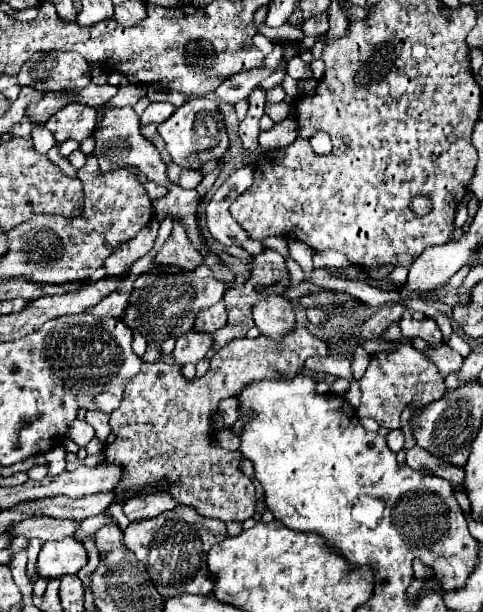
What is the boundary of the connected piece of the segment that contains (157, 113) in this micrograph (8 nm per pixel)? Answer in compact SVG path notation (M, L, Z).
M152 102L146 110L144 110L144 114L142 114L142 118L140 120L141 124L147 125L151 122L151 120L160 120L161 123L168 119L168 116L172 114L176 110L176 106L174 104L170 104L170 102Z

